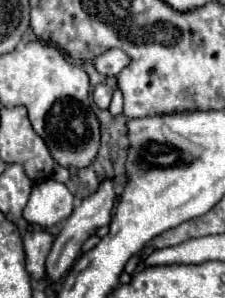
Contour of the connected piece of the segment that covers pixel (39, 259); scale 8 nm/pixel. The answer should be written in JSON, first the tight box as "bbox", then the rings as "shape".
{"bbox":[23,232,53,280],"shape":[[[29,232],[23,236],[25,256],[27,256],[27,272],[33,280],[45,278],[45,260],[53,246],[53,236],[49,232]]]}

